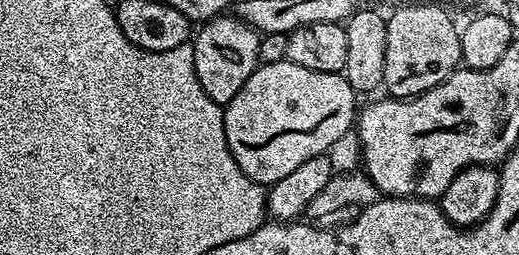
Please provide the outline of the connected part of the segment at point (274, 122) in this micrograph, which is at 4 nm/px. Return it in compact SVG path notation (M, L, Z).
M289 63L289 71L274 69L269 65L258 66L255 72L255 84L247 85L235 93L235 97L224 104L225 132L227 145L239 165L239 169L249 179L262 185L272 185L283 181L303 161L311 161L311 157L326 154L345 134L350 134L359 111L358 96L353 87L341 73L319 73L315 69L303 69L303 65Z

